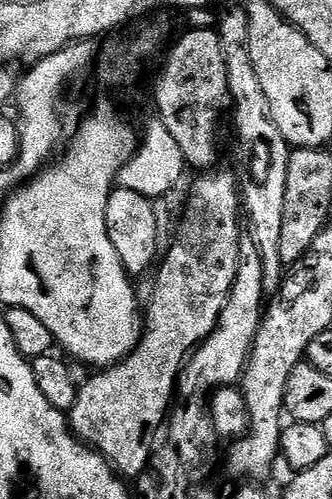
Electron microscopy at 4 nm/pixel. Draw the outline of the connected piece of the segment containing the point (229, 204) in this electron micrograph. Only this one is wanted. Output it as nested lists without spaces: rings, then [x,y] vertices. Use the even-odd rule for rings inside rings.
[[[211,171],[191,189],[183,222],[178,222],[170,248],[166,250],[155,277],[155,290],[151,302],[145,305],[143,331],[137,347],[126,361],[104,368],[96,377],[79,385],[77,403],[73,403],[69,420],[71,431],[85,445],[96,449],[115,468],[115,472],[127,479],[138,479],[148,472],[151,458],[156,452],[155,440],[160,440],[177,392],[179,372],[188,358],[198,349],[217,327],[221,311],[231,294],[233,279],[239,266],[239,242],[241,240],[241,189],[227,173]]]

